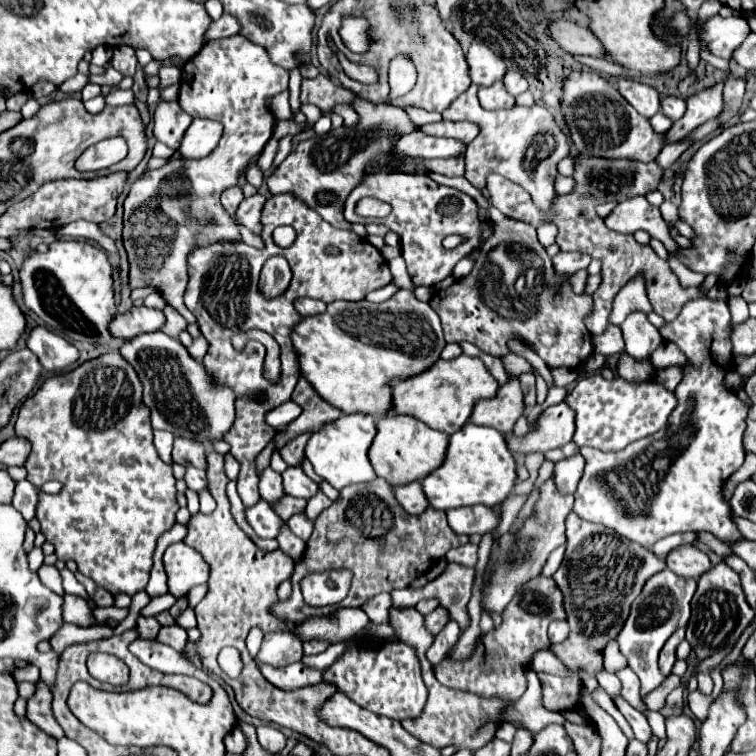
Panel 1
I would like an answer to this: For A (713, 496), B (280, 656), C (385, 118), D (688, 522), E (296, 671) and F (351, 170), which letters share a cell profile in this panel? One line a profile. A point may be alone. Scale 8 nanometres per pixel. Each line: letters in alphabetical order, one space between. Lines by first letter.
A D
B
C F
E

